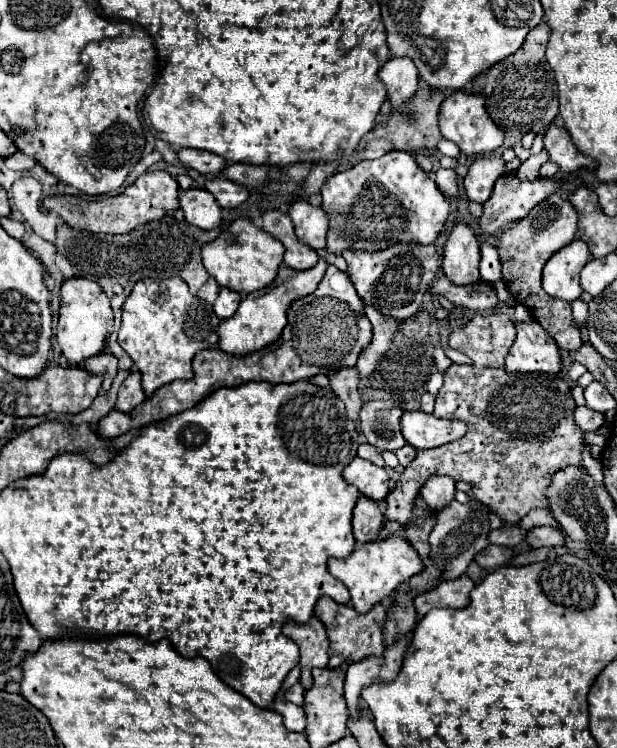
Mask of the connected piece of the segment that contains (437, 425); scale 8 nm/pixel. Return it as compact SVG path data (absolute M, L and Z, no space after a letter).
M405 412L401 418L401 430L413 448L425 450L463 438L467 424L463 420L435 418L433 414L425 412Z

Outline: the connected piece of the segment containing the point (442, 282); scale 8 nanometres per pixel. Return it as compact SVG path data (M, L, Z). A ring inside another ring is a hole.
M441 276L439 280L433 282L431 288L433 296L443 294L445 298L449 298L457 308L467 308L467 310L491 310L499 304L495 288L487 282L475 282L469 286L457 286L453 282L449 282L445 276Z

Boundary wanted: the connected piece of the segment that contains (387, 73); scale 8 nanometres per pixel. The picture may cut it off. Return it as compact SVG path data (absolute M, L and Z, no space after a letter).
M393 56L389 58L383 68L379 70L379 78L387 88L387 94L391 98L391 106L397 112L403 112L403 108L413 100L417 92L417 78L419 72L411 58L407 56Z

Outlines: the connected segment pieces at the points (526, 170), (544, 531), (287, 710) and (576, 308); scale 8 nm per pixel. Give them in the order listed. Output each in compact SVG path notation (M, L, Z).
M541 150L541 154L531 156L529 160L525 160L525 162L519 166L517 176L519 176L521 180L535 180L535 178L539 178L539 168L541 168L541 164L545 164L547 160L549 160L547 150Z
M539 526L539 528L533 528L527 536L527 542L533 546L533 548L541 548L541 546L565 546L567 542L567 536L559 530L559 528L551 528L551 526Z
M277 698L273 708L283 716L283 722L285 722L285 728L291 730L291 732L303 732L305 730L305 710L297 704L291 704L289 700L285 698Z
M575 300L571 302L571 308L573 308L573 320L581 326L585 326L585 316L587 316L587 304L583 300Z

